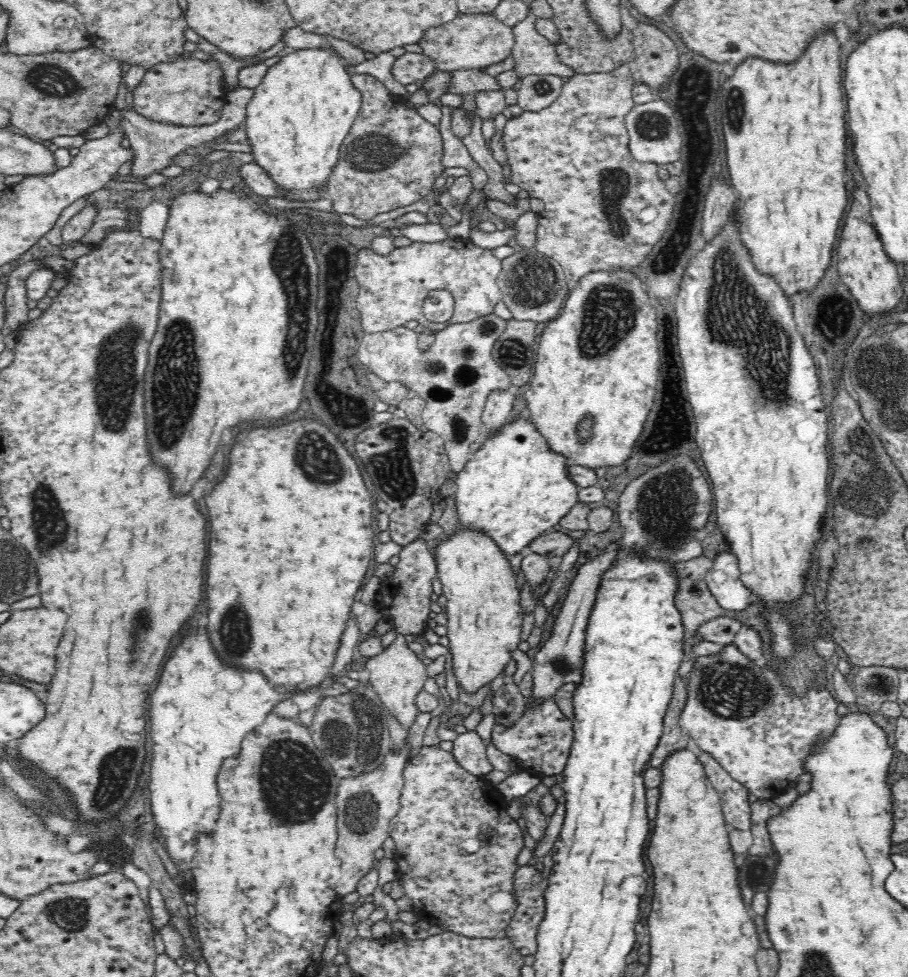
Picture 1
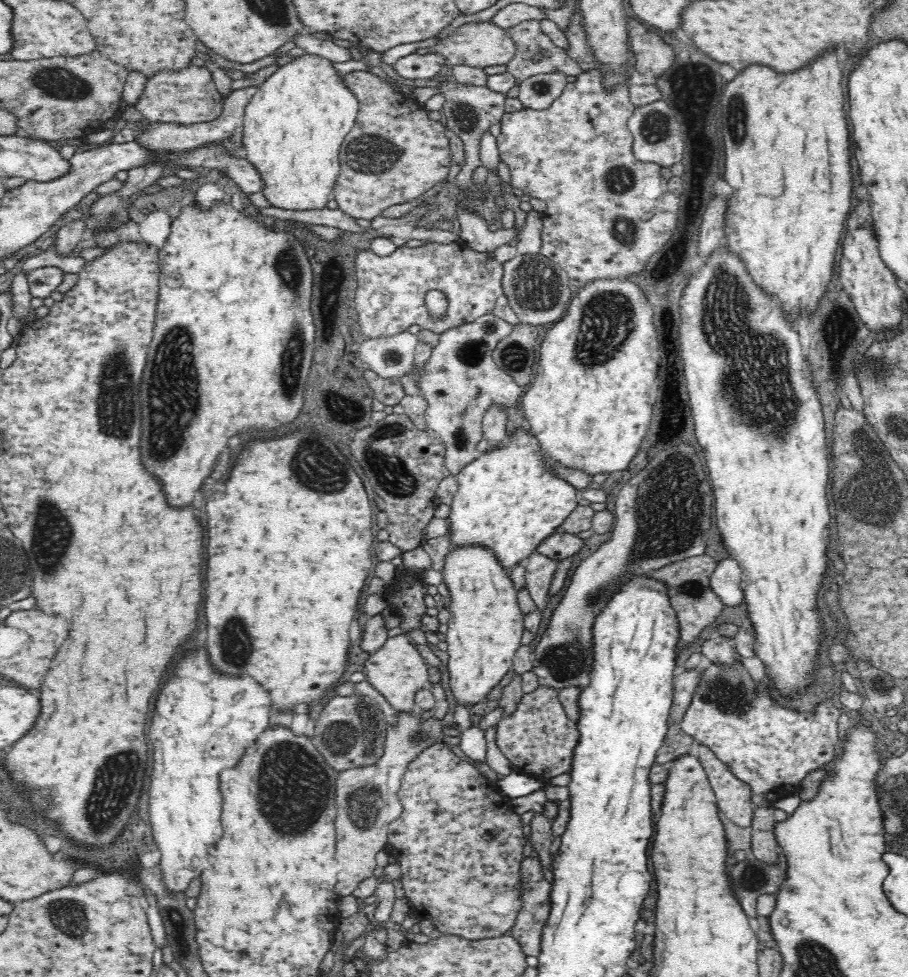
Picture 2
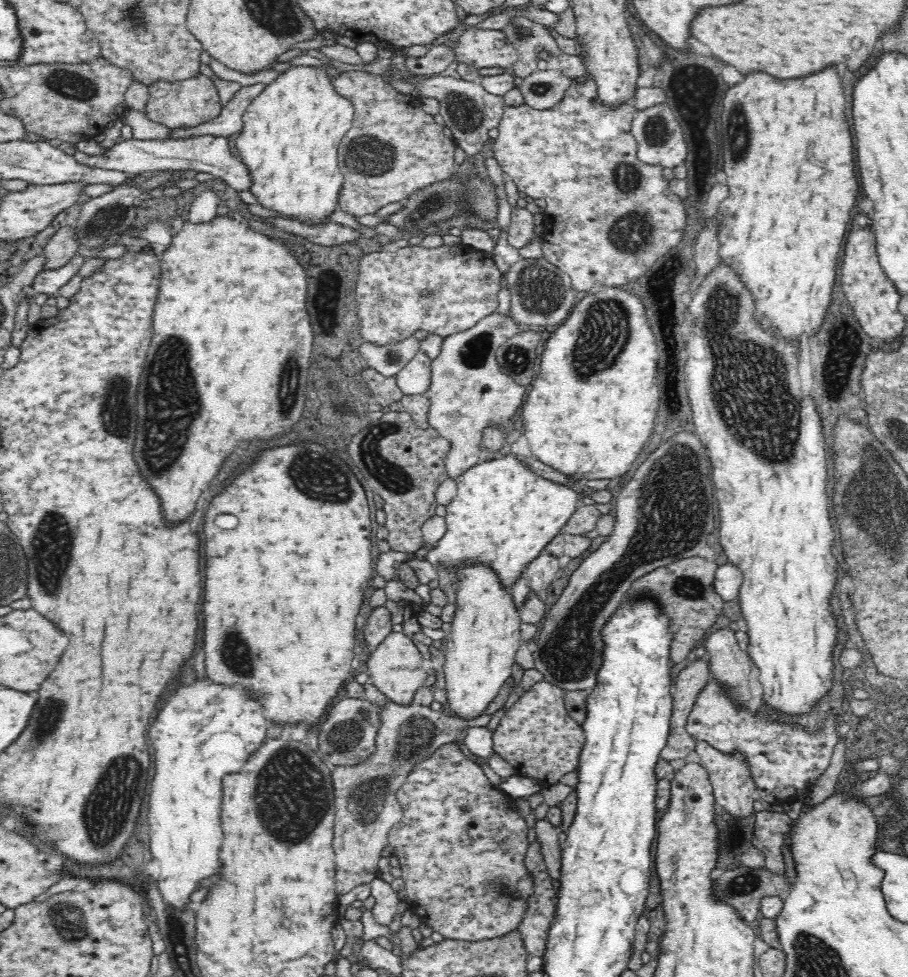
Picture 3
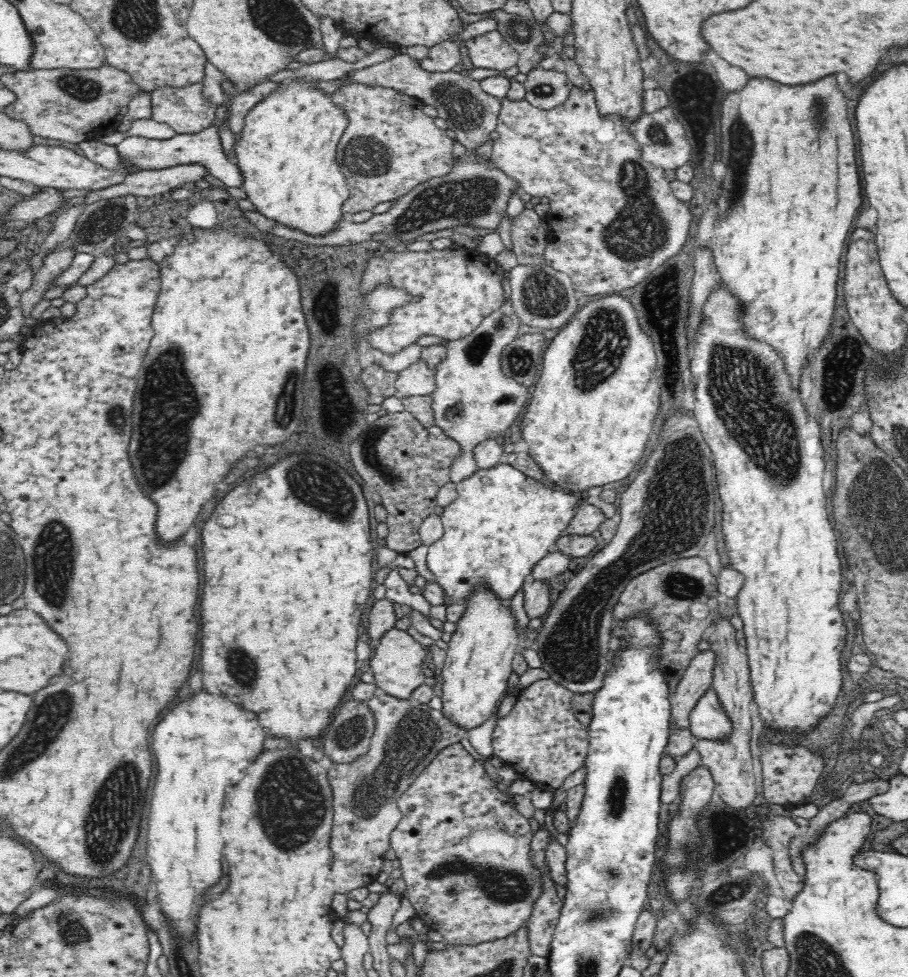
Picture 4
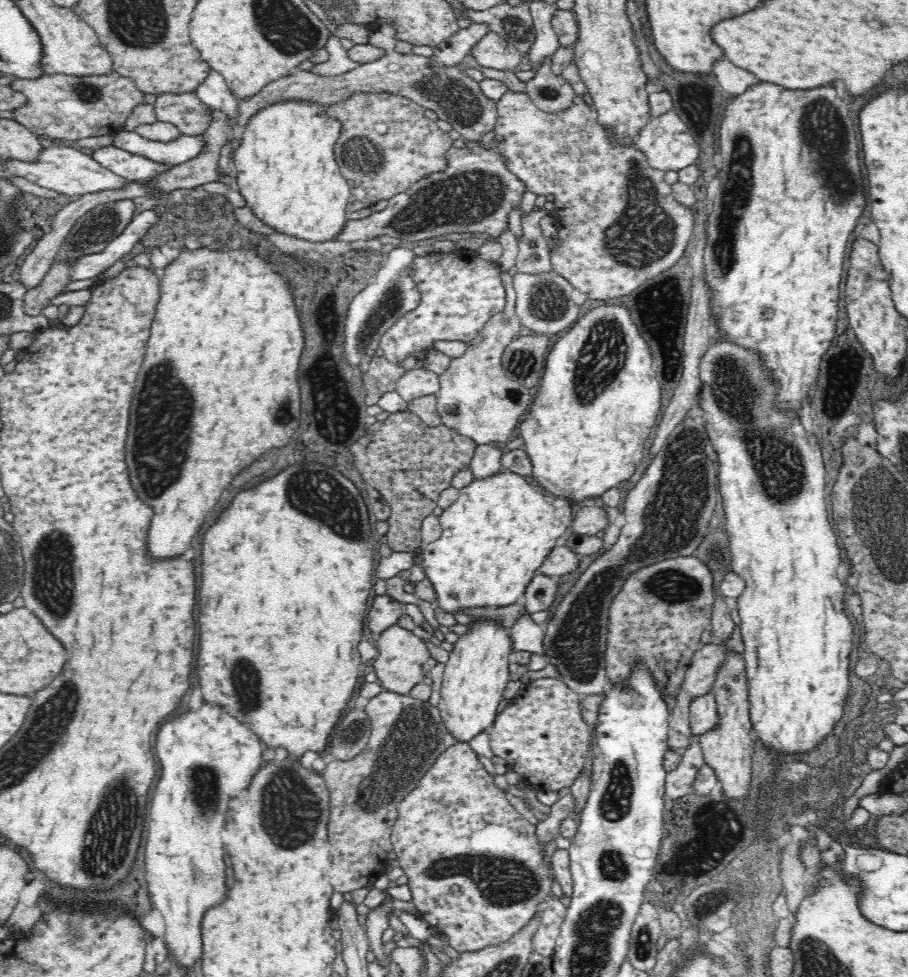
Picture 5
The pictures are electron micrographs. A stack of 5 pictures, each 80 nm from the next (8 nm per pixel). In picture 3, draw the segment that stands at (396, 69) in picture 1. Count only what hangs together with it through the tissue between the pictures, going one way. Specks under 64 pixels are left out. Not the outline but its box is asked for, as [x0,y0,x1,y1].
[404,44,454,77]

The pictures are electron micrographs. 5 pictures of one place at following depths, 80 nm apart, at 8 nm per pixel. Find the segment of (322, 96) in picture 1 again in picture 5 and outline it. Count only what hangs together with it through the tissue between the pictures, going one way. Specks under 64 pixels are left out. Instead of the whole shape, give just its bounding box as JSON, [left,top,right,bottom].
[233,98,351,242]

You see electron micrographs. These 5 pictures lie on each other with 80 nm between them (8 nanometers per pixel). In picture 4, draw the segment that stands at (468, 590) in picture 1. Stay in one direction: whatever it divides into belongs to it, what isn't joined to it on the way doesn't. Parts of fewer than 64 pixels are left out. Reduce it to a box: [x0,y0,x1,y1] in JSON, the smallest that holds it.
[441,582,520,731]

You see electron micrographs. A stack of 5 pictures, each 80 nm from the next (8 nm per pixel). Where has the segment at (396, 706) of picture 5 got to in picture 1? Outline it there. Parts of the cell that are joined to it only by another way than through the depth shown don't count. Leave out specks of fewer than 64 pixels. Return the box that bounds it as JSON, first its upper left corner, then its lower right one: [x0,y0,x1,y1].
[335,748,407,897]

